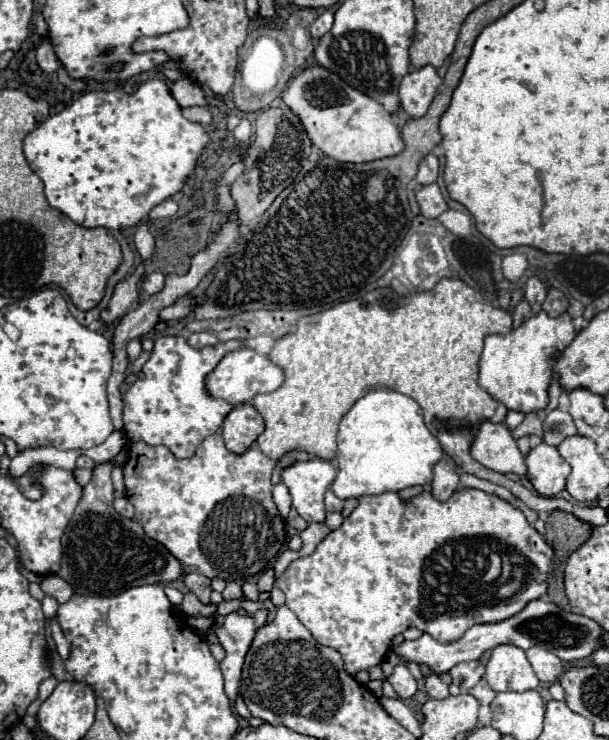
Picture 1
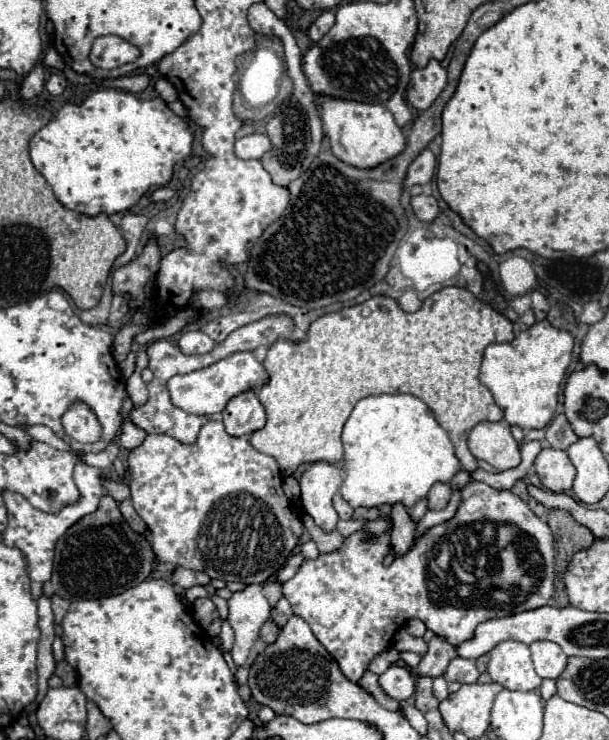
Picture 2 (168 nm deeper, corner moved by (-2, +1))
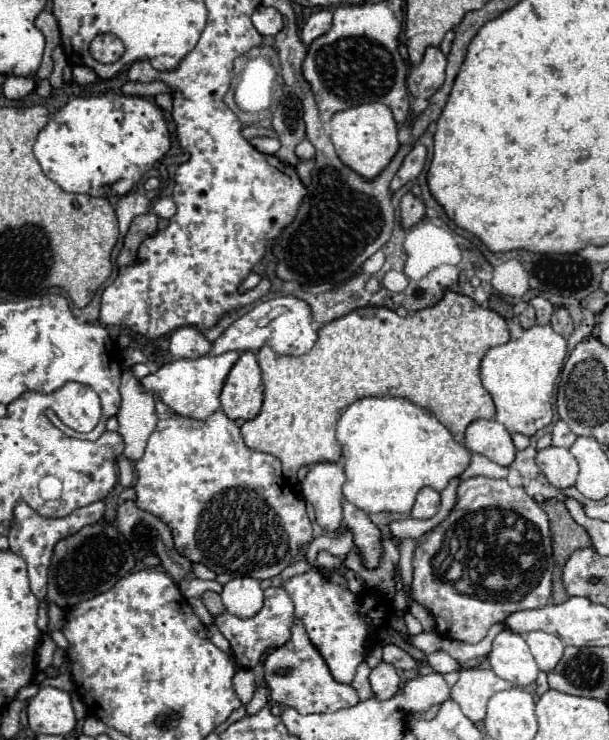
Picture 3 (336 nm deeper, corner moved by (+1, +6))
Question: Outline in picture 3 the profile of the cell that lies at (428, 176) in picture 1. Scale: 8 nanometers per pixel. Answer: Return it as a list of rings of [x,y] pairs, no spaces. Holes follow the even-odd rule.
[[[416,144],[416,146],[408,152],[408,156],[402,160],[400,170],[394,174],[392,184],[390,184],[390,190],[396,192],[396,190],[400,190],[406,182],[414,180],[414,178],[422,172],[424,162],[426,162],[426,148],[424,148],[422,144]]]

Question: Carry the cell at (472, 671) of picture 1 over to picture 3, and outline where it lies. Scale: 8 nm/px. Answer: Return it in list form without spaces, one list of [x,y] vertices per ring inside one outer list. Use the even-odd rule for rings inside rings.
[[[434,652],[434,654],[428,654],[426,656],[428,664],[432,666],[434,672],[440,672],[440,674],[446,674],[446,672],[454,672],[454,670],[460,670],[460,664],[446,652]]]

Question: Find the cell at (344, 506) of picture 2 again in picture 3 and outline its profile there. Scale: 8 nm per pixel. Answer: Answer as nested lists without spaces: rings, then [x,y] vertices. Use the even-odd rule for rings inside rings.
[[[344,502],[344,522],[346,522],[346,528],[354,534],[354,546],[362,558],[364,568],[370,568],[370,570],[378,568],[380,558],[384,554],[384,548],[382,548],[384,538],[380,528],[370,520],[370,516],[364,510],[356,508],[350,502]]]

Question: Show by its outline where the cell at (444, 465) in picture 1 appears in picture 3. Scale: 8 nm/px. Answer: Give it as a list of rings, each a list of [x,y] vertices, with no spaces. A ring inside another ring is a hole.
[[[422,488],[416,496],[414,508],[410,512],[410,518],[418,518],[418,520],[428,520],[438,512],[440,506],[440,492],[432,490],[432,488]]]

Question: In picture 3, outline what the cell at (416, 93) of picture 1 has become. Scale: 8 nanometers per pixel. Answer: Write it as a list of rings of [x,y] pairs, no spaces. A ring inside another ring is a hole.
[[[428,46],[424,60],[412,68],[408,76],[408,90],[416,98],[430,98],[444,84],[446,56],[440,48]]]

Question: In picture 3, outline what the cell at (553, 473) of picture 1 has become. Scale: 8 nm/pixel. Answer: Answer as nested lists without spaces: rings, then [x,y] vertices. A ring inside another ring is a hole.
[[[544,448],[538,450],[536,464],[548,482],[556,488],[570,488],[576,484],[578,478],[578,462],[566,448]]]

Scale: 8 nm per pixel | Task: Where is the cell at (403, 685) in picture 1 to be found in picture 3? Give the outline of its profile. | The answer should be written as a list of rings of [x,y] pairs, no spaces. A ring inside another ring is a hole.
[[[386,662],[378,664],[370,674],[370,686],[378,700],[388,700],[396,690],[400,690],[400,678],[394,666],[388,666]]]

